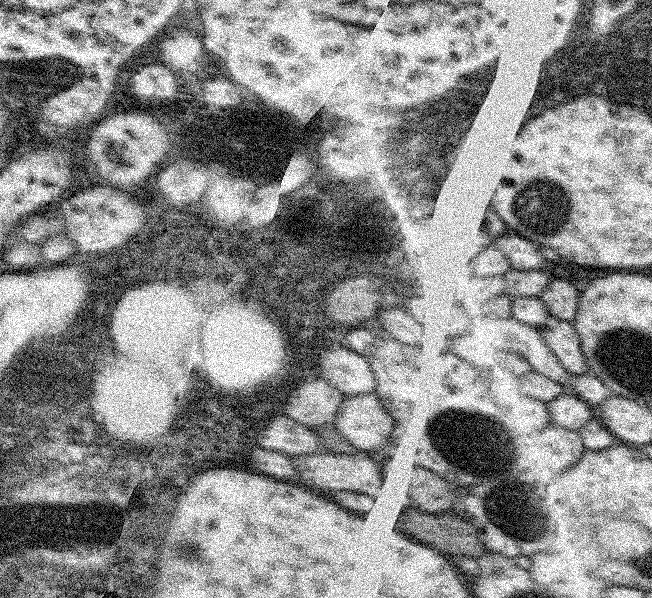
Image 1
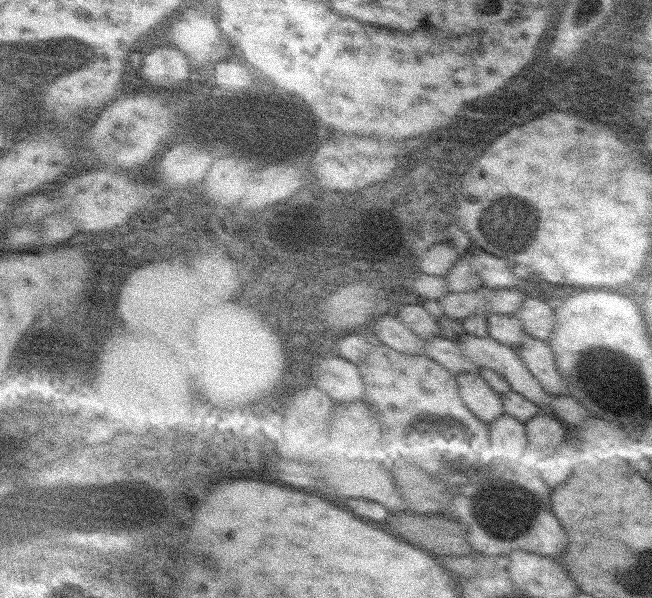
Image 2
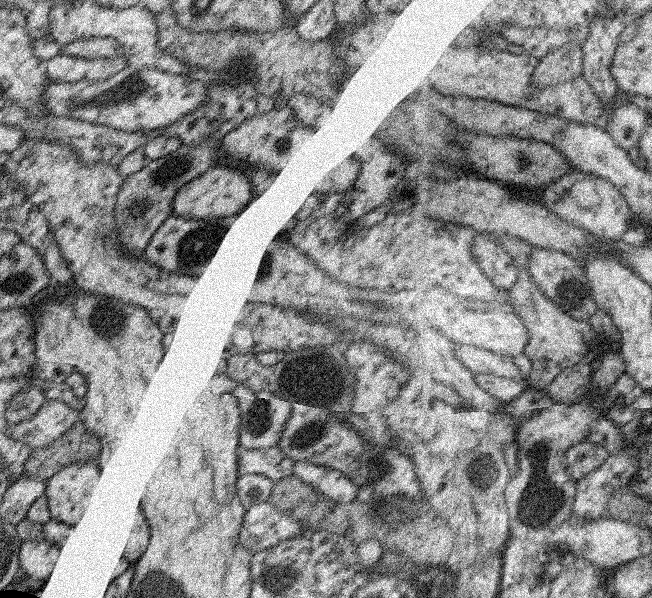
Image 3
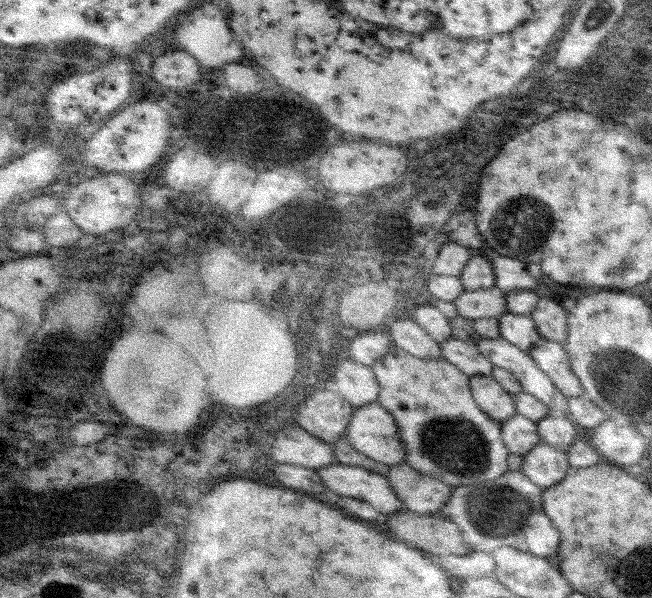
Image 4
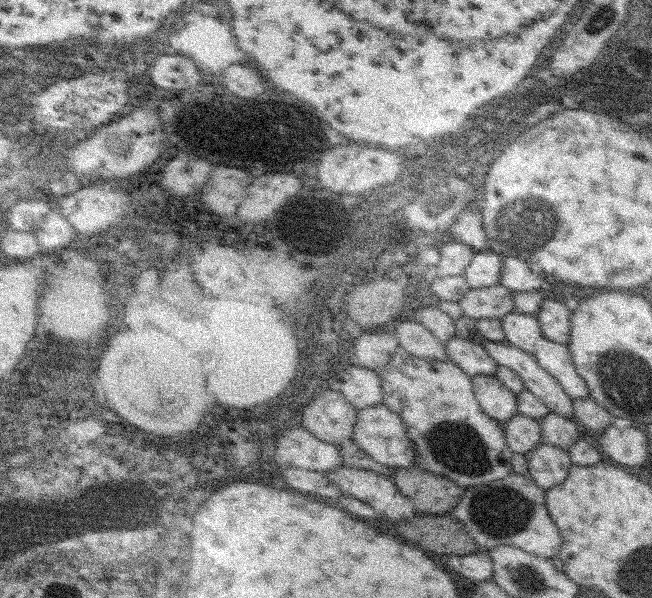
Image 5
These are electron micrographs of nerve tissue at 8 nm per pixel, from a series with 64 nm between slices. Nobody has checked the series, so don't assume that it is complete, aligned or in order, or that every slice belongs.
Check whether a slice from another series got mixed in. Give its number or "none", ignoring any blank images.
3

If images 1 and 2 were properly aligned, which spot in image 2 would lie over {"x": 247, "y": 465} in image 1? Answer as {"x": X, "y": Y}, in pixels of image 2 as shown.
{"x": 264, "y": 474}

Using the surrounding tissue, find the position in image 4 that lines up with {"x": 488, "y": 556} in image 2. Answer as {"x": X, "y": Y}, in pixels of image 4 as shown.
{"x": 478, "y": 555}

